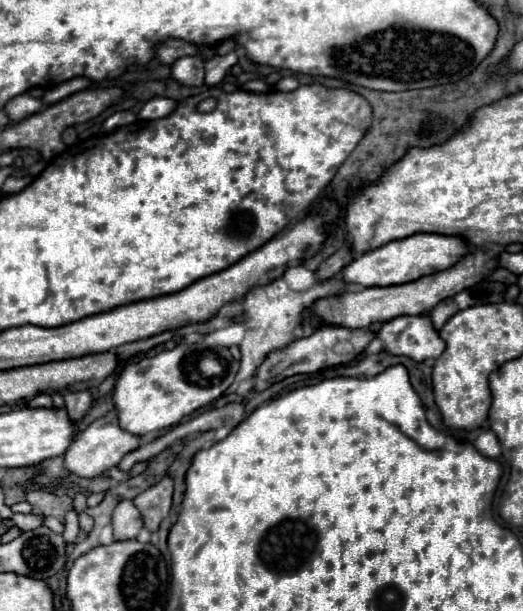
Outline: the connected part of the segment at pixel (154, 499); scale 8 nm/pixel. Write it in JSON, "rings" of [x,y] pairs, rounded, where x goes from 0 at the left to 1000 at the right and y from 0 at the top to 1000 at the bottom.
{"rings":[[[315,779],[304,792],[281,799],[277,805],[270,805],[254,818],[254,825],[262,828],[262,835],[270,838],[273,861],[285,871],[296,871],[304,864],[308,851],[323,841],[327,812],[331,812],[331,786],[323,779]]]}

